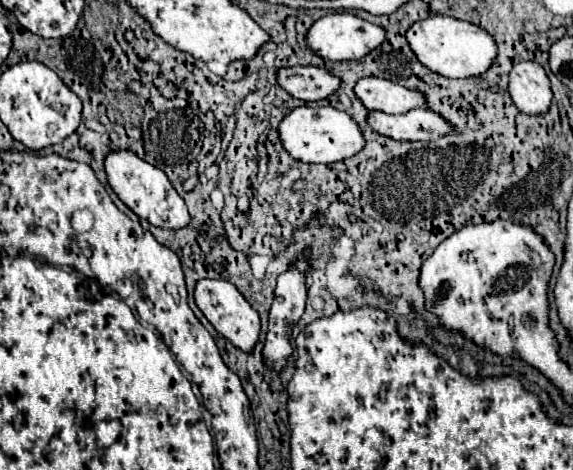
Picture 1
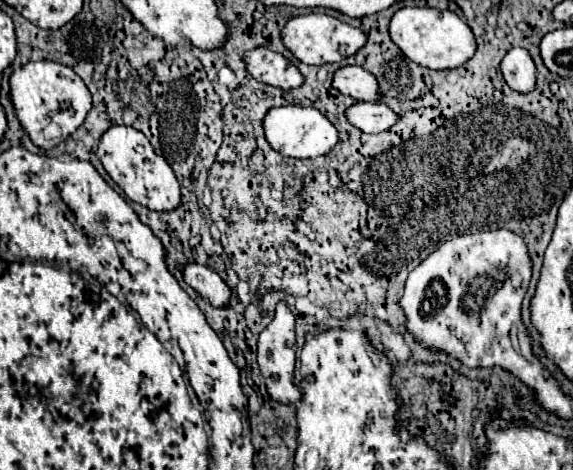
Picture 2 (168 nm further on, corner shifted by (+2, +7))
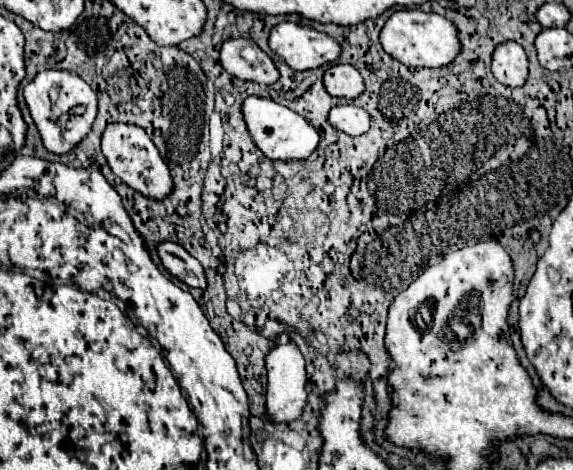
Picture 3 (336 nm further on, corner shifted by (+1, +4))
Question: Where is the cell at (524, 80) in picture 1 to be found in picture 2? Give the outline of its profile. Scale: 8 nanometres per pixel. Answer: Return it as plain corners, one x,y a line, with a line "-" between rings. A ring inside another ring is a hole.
510,49
500,63
504,81
518,93
530,93
536,85
536,65
526,49

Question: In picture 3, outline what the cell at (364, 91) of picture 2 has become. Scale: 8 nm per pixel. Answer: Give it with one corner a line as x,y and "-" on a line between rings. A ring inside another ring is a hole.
335,64
325,72
325,90
331,96
353,100
365,90
365,82
357,68
349,64

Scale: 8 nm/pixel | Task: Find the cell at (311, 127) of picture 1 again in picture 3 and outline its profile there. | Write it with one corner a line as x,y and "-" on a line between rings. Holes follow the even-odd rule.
249,96
243,102
243,114
253,142
271,160
307,160
319,144
319,132
303,116
269,98

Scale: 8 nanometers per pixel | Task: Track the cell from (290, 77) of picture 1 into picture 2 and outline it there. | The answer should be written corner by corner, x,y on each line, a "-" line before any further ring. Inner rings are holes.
254,47
244,55
244,63
256,81
272,87
294,89
304,83
300,71
286,57
270,51
268,47

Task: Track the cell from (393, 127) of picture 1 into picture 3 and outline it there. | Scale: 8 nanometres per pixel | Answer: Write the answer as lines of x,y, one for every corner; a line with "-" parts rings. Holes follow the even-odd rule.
345,104
345,106
335,106
329,112
329,122
349,134
349,136
361,136
371,128
371,116
367,110
355,106
355,104

